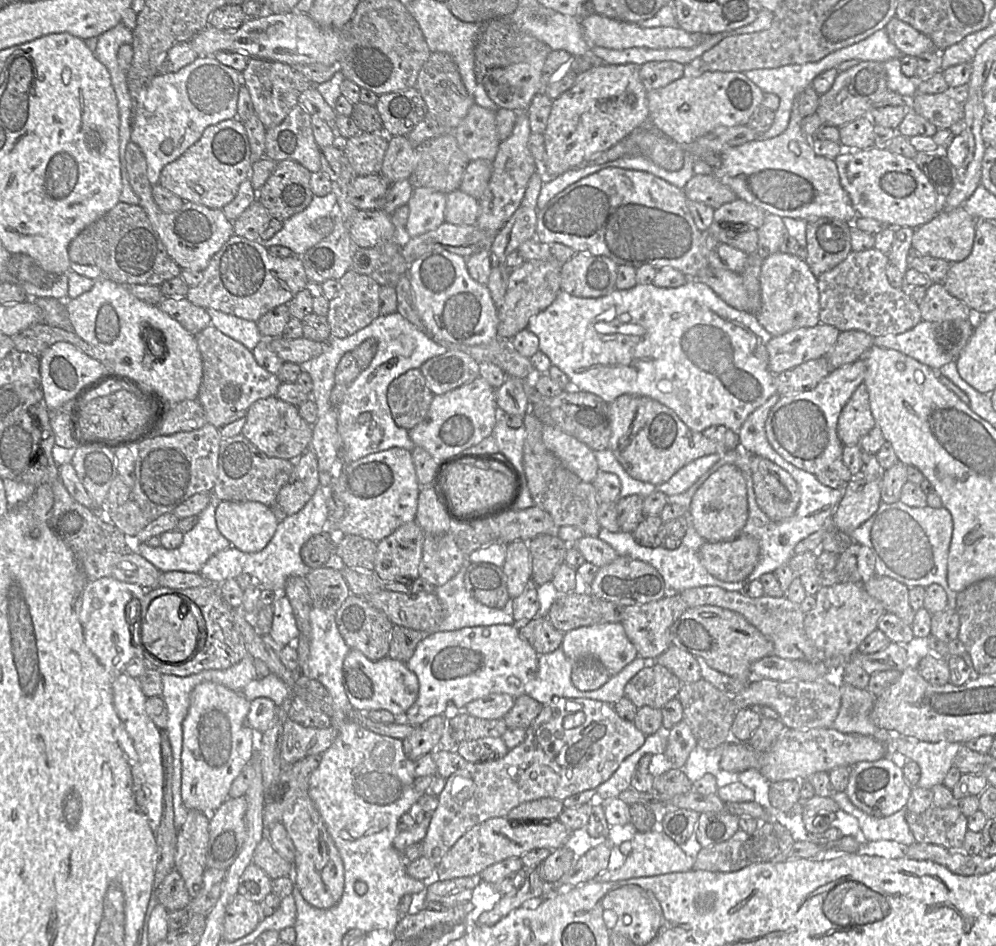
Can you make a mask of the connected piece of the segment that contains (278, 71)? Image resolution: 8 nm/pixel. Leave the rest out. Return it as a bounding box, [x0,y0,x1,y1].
[242,58,299,130]

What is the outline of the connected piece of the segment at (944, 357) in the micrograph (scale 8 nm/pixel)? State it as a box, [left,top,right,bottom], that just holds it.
[874,320,955,371]

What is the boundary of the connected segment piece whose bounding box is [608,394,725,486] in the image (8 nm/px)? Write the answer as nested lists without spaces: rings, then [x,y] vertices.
[[[624,394],[609,403],[611,437],[608,449],[634,479],[661,485],[688,463],[725,449],[701,432],[691,430],[667,406],[645,396]]]

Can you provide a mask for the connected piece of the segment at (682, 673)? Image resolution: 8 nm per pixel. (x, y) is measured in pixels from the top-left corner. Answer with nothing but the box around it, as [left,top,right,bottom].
[654,645,702,684]

